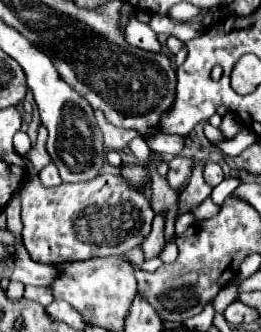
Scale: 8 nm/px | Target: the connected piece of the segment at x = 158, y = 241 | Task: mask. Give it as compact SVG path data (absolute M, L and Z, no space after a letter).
M158 212L154 216L154 222L152 222L152 230L150 234L144 238L142 242L142 250L144 250L144 256L146 258L156 258L164 246L164 224L166 224L166 212Z

